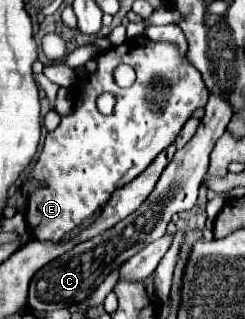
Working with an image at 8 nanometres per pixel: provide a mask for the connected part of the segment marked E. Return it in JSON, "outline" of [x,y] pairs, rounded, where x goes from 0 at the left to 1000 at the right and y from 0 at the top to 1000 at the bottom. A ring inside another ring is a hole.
{"outline":[[[580,107],[555,119],[522,119],[506,138],[416,163],[408,176],[392,176],[392,188],[400,219],[327,251],[327,263],[343,270],[343,320],[310,332],[286,351],[286,364],[261,364],[220,414],[196,414],[171,483],[122,545],[122,558],[188,571],[180,589],[122,614],[106,646],[114,721],[147,752],[245,759],[253,740],[327,708],[335,690],[367,683],[392,658],[424,652],[424,639],[449,627],[473,589],[555,558],[661,470],[710,451],[727,414],[784,364],[784,345],[833,339],[849,320],[849,282],[824,257],[816,226],[759,188],[751,169],[735,169],[735,157],[718,157],[718,144],[702,144],[702,132],[620,132],[604,113]],[[482,201],[522,201],[555,219],[563,245],[531,276],[490,276],[465,257],[457,226]],[[433,288],[473,307],[473,332],[449,364],[408,357],[392,339],[392,307]]]}

